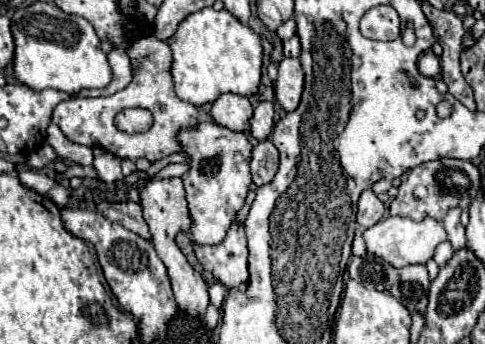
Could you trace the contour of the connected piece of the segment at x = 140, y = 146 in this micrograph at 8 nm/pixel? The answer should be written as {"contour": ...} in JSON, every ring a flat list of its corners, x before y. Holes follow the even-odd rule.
{"contour":[[136,35,128,47,128,55,132,59,134,77,132,83,110,95,110,97,96,97,96,99,70,99,56,105,52,113,52,123,56,123,66,139,78,145,98,145,104,151,120,157,120,159,140,159,146,157,148,161,158,161,172,153,180,151,178,141,174,141,174,133,180,127,194,127,198,123,198,109,192,103,186,103,176,97,174,93,174,79,172,79,172,51,168,43,158,41,154,35],[124,109,148,109,154,117,152,127,146,133,128,135,114,125,114,117]]}

